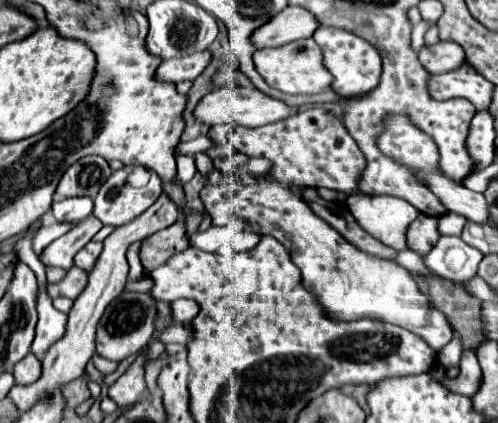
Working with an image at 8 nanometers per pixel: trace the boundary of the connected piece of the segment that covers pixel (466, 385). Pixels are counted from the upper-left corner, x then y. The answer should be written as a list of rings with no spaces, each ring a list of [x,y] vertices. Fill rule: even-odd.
[[[464,351],[462,353],[462,365],[460,365],[460,375],[456,379],[448,379],[444,373],[444,367],[440,363],[436,363],[434,367],[430,367],[430,373],[434,375],[434,379],[438,379],[448,391],[460,393],[460,395],[474,395],[476,389],[480,387],[480,379],[482,379],[482,371],[476,359],[474,351]]]

